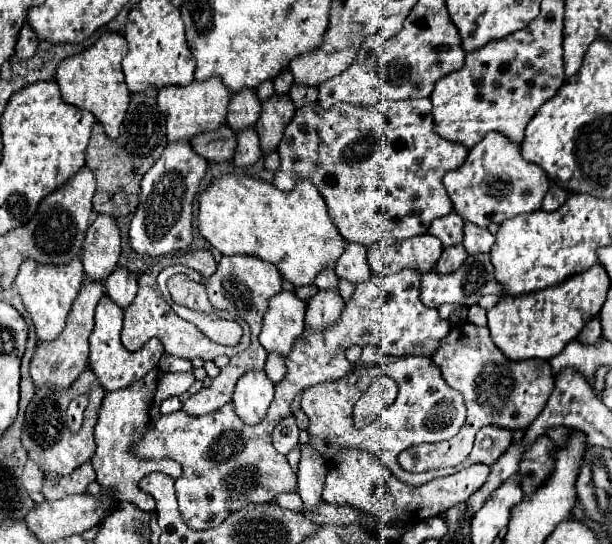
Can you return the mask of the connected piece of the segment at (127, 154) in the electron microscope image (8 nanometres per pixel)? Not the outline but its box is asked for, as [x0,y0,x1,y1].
[87,86,167,218]

